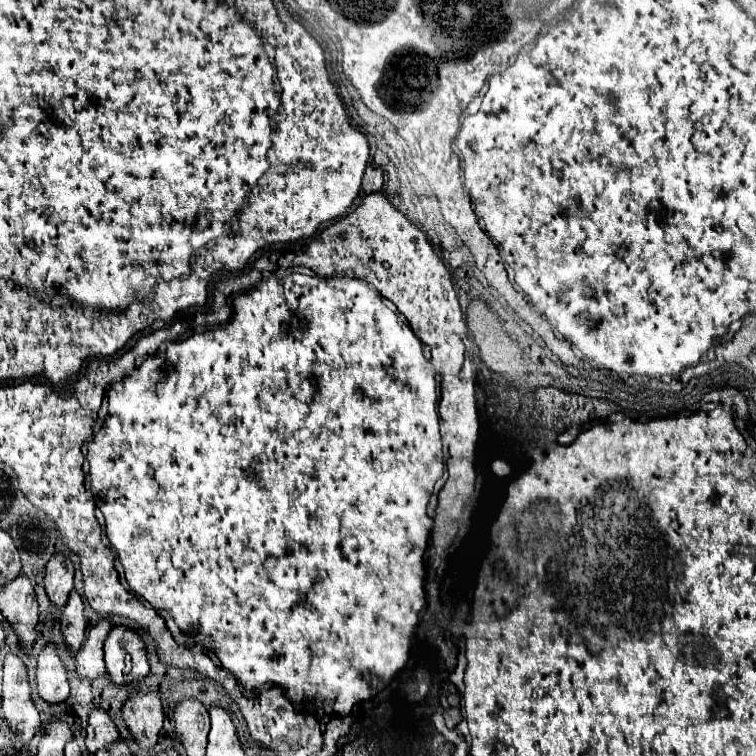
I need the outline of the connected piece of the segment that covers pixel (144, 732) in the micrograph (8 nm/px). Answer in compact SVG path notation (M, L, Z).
M151 690L131 692L123 706L123 718L143 748L155 746L165 718L159 694Z

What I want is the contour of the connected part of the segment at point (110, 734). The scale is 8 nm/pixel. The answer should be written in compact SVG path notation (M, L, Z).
M95 708L89 714L89 726L87 726L87 738L85 738L87 750L93 754L93 752L97 752L101 748L107 748L117 738L119 738L117 726L111 720L111 716L107 714L107 710Z

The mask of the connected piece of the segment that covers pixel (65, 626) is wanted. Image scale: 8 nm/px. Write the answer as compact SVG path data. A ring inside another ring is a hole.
M71 590L71 596L63 608L61 614L61 632L65 636L67 646L77 652L85 640L85 630L87 630L87 620L83 614L83 600L77 594L77 590Z

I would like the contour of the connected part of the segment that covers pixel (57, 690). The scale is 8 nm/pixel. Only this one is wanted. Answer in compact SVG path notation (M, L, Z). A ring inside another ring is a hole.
M47 642L37 658L37 690L41 700L49 702L49 704L61 704L67 696L69 696L69 682L67 682L67 668L63 664L63 660L59 658L59 650L55 646L55 642Z

